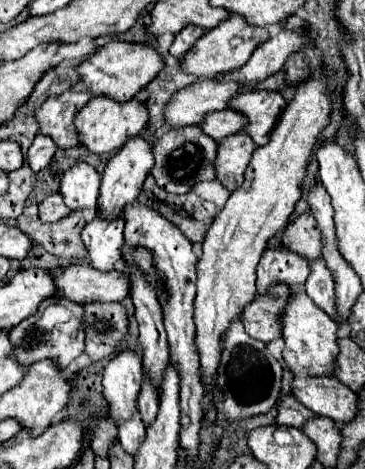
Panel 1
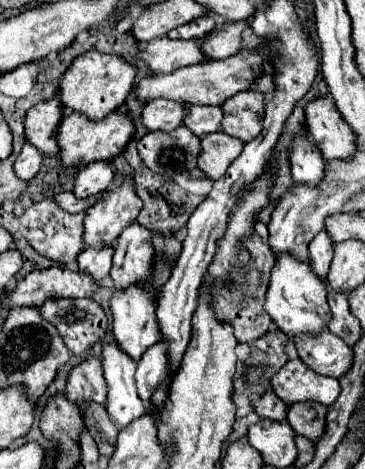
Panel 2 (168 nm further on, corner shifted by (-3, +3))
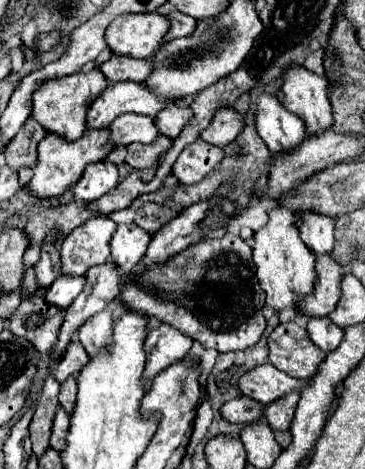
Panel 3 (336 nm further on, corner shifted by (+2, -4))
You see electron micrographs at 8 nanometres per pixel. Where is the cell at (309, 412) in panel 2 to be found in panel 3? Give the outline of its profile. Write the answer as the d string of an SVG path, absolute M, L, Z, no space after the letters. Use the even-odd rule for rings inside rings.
M292 392L292 394L284 396L282 400L276 400L274 404L268 404L264 408L264 418L268 420L268 424L274 430L288 432L290 430L290 424L294 420L294 412L296 412L298 400L300 400L300 394L298 392Z

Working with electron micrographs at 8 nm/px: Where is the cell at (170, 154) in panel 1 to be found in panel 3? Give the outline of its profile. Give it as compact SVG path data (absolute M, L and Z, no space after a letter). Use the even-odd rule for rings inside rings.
M158 136L152 144L128 144L126 164L132 168L156 168L172 142L174 140L168 136Z

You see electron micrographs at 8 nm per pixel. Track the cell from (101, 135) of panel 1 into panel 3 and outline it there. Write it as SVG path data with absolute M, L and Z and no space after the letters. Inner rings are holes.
M106 128L86 130L84 136L80 136L78 140L72 140L72 142L62 140L62 136L48 134L38 144L38 164L32 168L34 176L28 182L28 188L38 198L60 196L62 192L66 192L70 186L74 186L78 182L78 178L82 176L86 164L104 160L112 150L114 150L114 146L110 144L110 130L106 130Z

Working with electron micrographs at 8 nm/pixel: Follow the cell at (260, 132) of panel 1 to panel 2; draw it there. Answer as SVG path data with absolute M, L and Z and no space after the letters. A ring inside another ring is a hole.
M243 91L229 97L223 105L221 129L241 141L251 141L259 135L263 121L263 93Z

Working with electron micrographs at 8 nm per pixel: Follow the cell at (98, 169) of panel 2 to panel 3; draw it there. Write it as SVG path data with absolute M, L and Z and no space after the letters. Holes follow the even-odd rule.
M102 160L86 166L82 178L74 184L72 192L76 200L92 202L110 192L116 184L118 184L118 168L112 162Z

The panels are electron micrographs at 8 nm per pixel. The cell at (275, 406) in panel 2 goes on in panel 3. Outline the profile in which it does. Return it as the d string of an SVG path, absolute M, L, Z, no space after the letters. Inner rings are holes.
M240 396L240 398L234 398L230 400L224 408L222 408L222 414L226 420L230 422L240 422L240 424L250 424L250 422L258 422L262 418L262 404L246 398L246 396Z

